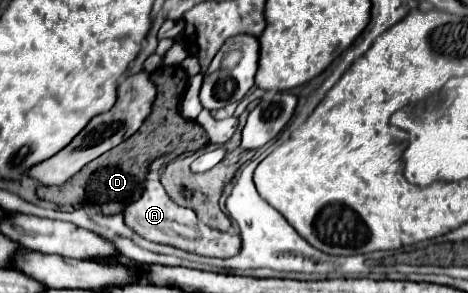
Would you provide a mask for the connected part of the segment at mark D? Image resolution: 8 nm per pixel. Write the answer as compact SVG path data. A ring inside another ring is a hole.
M160 67L152 73L152 81L158 87L158 95L152 107L152 115L144 121L144 125L124 143L114 147L112 151L100 155L96 161L88 163L76 177L72 177L62 187L38 187L38 197L52 201L56 205L94 205L104 215L122 213L128 203L136 201L142 193L144 179L148 173L150 163L162 155L182 155L188 151L198 151L200 145L208 145L206 131L196 123L188 121L180 115L178 105L180 97L184 95L184 87L188 75L184 69L174 67ZM196 145L196 147L194 147Z

